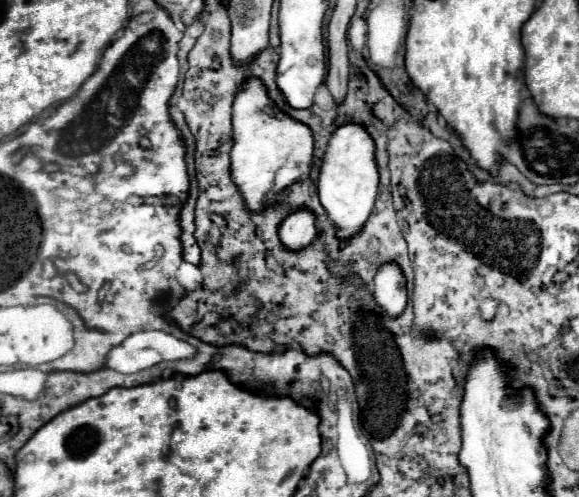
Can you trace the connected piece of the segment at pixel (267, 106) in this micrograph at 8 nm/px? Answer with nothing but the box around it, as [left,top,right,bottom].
[231,77,313,211]

